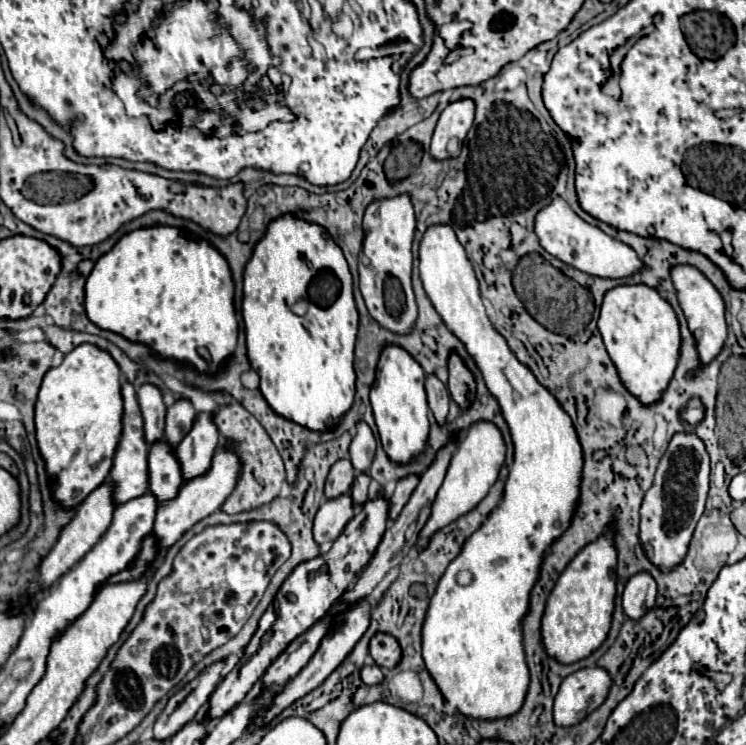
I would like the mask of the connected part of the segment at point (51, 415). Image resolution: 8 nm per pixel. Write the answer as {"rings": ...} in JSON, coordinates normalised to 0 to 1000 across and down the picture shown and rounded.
{"rings":[[[118,460],[105,463],[78,493],[59,503],[48,538],[48,592],[62,621],[62,638],[72,643],[72,672],[88,686],[99,686],[126,656],[142,646],[150,630],[150,616],[164,581],[164,528],[158,509],[161,495],[155,485],[142,471]]]}

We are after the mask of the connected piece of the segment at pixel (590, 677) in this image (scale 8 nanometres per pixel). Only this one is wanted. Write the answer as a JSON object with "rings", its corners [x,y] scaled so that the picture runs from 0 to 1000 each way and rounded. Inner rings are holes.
{"rings":[[[786,895],[761,906],[743,938],[743,970],[767,976],[804,949],[818,928],[818,906],[807,895]]]}

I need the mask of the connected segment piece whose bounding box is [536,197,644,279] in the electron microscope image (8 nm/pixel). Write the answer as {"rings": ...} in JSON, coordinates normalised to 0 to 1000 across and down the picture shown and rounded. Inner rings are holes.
{"rings":[[[753,264],[743,267],[743,272],[737,272],[737,278],[729,278],[718,289],[718,315],[724,321],[724,329],[737,342],[743,342],[745,348],[756,350],[759,356],[764,356],[775,364],[783,364],[788,369],[796,369],[796,372],[839,374],[839,372],[853,369],[863,358],[863,353],[858,350],[858,345],[853,342],[853,337],[847,332],[815,318],[802,305],[780,297]]]}

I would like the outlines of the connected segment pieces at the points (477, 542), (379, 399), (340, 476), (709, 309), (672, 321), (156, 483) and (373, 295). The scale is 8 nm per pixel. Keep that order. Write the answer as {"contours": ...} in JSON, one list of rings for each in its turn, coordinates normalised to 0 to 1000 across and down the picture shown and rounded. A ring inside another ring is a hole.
{"contours":[[[[582,302],[568,313],[563,326],[563,372],[574,401],[598,434],[601,444],[622,460],[627,477],[641,490],[654,525],[665,533],[673,549],[689,595],[689,621],[684,627],[670,678],[622,726],[619,740],[601,758],[598,769],[587,780],[584,796],[576,804],[566,839],[566,882],[574,903],[603,946],[627,962],[668,965],[694,957],[708,928],[710,901],[702,879],[700,834],[710,820],[710,796],[724,774],[729,745],[737,732],[761,713],[775,683],[783,608],[764,557],[753,549],[748,536],[718,511],[716,501],[692,482],[678,455],[660,436],[643,399],[635,361],[603,302]],[[619,764],[630,764],[635,772],[630,788],[617,788],[611,783],[611,769]]],[[[528,463],[515,466],[504,495],[504,511],[496,525],[496,541],[501,549],[501,562],[507,570],[512,600],[523,619],[531,624],[544,624],[555,619],[571,603],[576,565],[568,511],[571,503],[566,493],[542,468]]],[[[456,616],[442,630],[442,638],[437,643],[434,664],[440,670],[450,670],[456,664],[464,664],[464,662],[469,662],[472,648],[475,648],[475,630],[469,627],[469,619],[466,616]]],[[[925,356],[903,358],[901,361],[901,380],[906,385],[909,404],[912,404],[917,423],[920,423],[925,447],[933,455],[938,490],[949,490],[971,468],[971,460],[976,452],[976,439],[973,439],[973,428],[971,428],[971,404],[962,396],[962,391],[957,388],[957,383],[936,361],[930,361]]],[[[831,383],[812,393],[802,442],[834,517],[861,541],[874,544],[895,522],[912,479],[912,442],[903,415],[879,388],[866,383]]],[[[223,592],[206,595],[198,611],[198,659],[212,675],[228,672],[239,664],[244,651],[244,635],[236,611]]],[[[536,262],[528,267],[512,267],[507,272],[496,272],[488,289],[488,329],[485,340],[496,348],[493,356],[483,353],[483,391],[488,399],[488,407],[493,412],[496,426],[531,450],[550,450],[558,436],[560,426],[560,409],[552,391],[552,321],[558,310],[558,289],[552,281],[552,272],[547,262]]]]}

